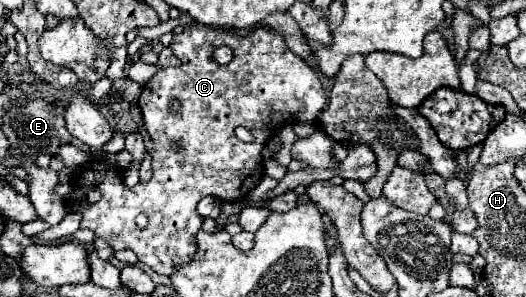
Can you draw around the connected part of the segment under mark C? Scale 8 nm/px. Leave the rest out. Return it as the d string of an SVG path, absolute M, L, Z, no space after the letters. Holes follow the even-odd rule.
M193 22L183 28L181 34L173 36L173 42L169 46L173 54L179 58L179 66L163 68L157 72L145 86L139 96L139 108L143 114L143 120L147 124L147 132L155 142L153 152L153 176L147 184L137 184L133 188L125 188L123 176L119 176L119 170L103 160L87 160L85 164L77 166L75 170L75 192L71 198L71 210L77 210L83 214L81 228L89 228L95 232L97 238L103 238L115 252L119 250L133 250L139 258L139 262L151 266L155 272L169 276L173 266L183 264L191 260L195 252L195 234L201 228L201 216L195 210L197 202L203 196L213 196L219 200L243 200L249 188L253 184L259 184L263 178L263 166L261 166L261 150L265 142L275 138L285 124L301 122L317 122L317 116L321 114L327 92L323 88L321 76L299 56L295 56L287 44L281 32L267 28L267 26L255 26L249 36L239 36L233 30L227 28L213 28L199 22ZM219 46L233 48L233 60L227 66L221 66L213 58L213 50ZM177 98L181 102L181 112L171 114L169 102ZM245 126L255 142L241 142L235 136L235 128ZM171 142L179 142L181 150L173 156ZM97 184L101 188L101 200L97 204L85 202L85 192L89 186ZM139 214L147 214L149 222L141 230L135 224L135 218Z

